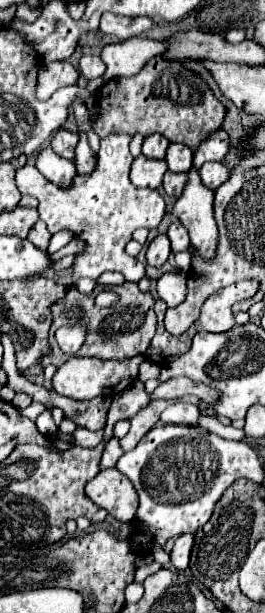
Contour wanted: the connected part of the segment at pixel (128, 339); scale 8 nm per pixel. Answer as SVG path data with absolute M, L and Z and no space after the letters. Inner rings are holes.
M125 282L121 286L113 286L111 290L115 290L119 294L119 302L117 306L111 306L111 308L99 308L93 304L93 294L99 292L101 286L97 286L91 294L83 294L79 292L75 286L71 286L67 290L67 294L55 302L55 308L53 312L57 314L63 314L65 308L69 306L81 306L85 310L85 318L79 320L77 324L79 326L85 326L87 328L87 334L85 334L85 342L83 346L79 348L77 354L65 354L59 350L59 344L55 342L53 334L49 336L49 346L51 346L51 354L47 354L45 358L41 358L37 364L39 366L47 366L47 364L55 364L55 366L61 366L63 362L67 362L71 356L95 356L95 358L101 358L101 360L129 360L129 358L135 358L137 354L145 354L153 334L155 334L155 328L157 328L157 318L155 318L155 312L153 312L153 296L147 292L139 292L137 284L133 282Z

